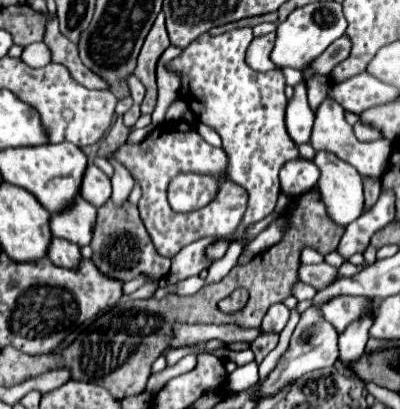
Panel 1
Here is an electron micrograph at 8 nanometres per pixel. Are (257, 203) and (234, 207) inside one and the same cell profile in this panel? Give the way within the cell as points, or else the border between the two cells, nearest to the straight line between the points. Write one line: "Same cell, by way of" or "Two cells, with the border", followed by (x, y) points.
Two cells, with the border (230, 235), (240, 225), (246, 211), (247, 193), (245, 193), (244, 189), (241, 189), (241, 186), (233, 185), (233, 182), (229, 181)

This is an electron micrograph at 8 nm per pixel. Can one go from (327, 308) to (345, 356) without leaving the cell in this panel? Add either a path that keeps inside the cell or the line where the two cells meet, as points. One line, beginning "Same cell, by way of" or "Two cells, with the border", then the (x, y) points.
Two cells, with the border (339, 333), (342, 333), (352, 322), (354, 322), (354, 320), (361, 318), (361, 315), (366, 315), (371, 311)

